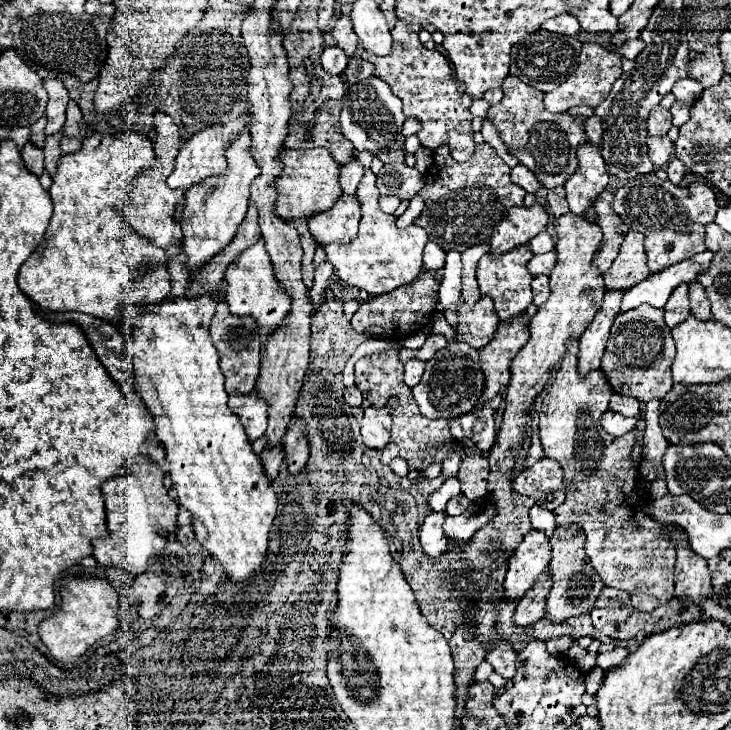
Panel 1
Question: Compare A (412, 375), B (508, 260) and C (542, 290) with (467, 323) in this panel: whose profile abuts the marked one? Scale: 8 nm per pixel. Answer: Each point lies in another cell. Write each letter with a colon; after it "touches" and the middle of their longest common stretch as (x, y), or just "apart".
A: apart
B: touches (493, 306)
C: apart

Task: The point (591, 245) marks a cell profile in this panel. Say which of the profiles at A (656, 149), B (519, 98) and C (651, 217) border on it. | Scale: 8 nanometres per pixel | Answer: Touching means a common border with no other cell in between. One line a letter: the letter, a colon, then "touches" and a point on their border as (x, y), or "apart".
A: apart
B: touches (555, 187)
C: apart

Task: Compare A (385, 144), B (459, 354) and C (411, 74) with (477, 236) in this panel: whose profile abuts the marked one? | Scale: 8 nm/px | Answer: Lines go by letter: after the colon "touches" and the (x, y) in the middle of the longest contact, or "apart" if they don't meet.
A: apart
B: apart
C: touches (451, 153)

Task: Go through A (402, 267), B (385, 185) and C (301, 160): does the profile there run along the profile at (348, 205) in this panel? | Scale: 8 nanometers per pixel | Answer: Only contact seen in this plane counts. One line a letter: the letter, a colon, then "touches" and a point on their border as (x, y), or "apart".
A: touches (358, 225)
B: apart
C: touches (327, 209)

